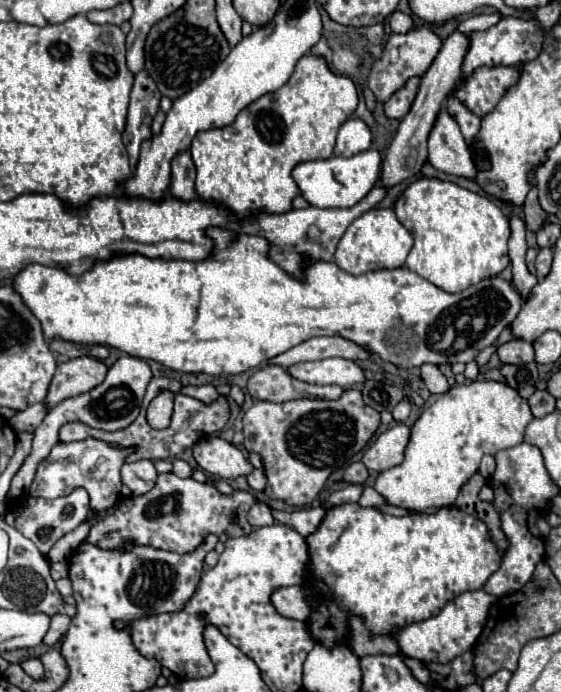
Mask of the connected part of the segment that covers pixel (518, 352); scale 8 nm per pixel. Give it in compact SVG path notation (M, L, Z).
M512 339L504 345L500 345L496 353L502 363L522 365L522 363L534 361L534 347L530 341L524 341L524 339Z

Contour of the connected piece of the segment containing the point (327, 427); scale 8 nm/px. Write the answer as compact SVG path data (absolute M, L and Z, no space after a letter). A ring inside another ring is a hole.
M348 389L336 401L298 399L286 403L256 401L244 415L244 447L260 455L268 485L264 493L270 499L282 499L288 505L310 505L326 479L338 467L344 467L376 433L380 413L364 405L362 393Z

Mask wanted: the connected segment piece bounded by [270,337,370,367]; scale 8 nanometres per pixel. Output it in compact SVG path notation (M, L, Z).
M312 337L288 349L286 353L270 359L270 363L280 367L290 367L300 361L318 361L326 357L344 357L350 361L360 361L360 359L368 359L370 351L344 337Z

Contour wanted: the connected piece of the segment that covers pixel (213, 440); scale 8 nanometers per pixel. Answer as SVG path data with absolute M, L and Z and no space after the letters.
M204 436L193 445L192 451L196 463L220 479L238 479L254 469L238 447L218 436Z

